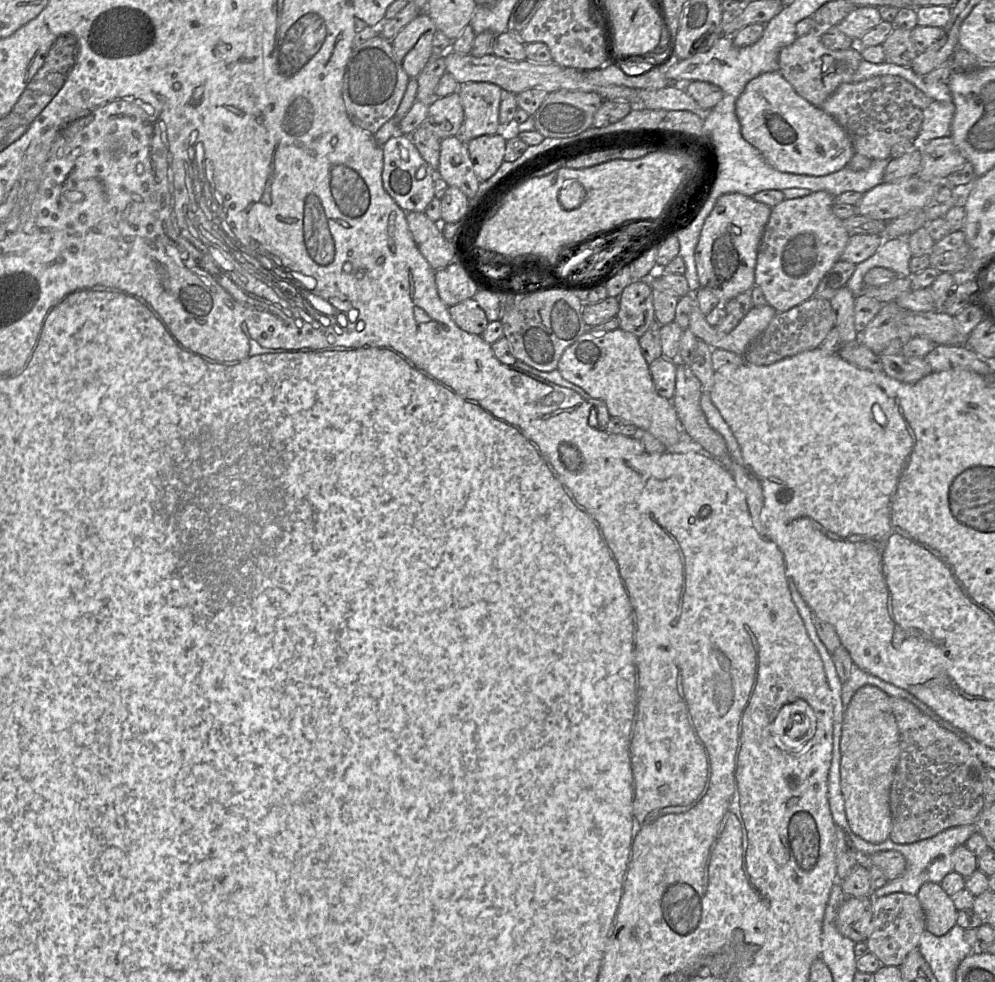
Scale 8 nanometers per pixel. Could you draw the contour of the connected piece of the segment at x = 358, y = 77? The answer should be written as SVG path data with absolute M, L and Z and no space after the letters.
M379 34L353 46L345 67L342 96L347 115L354 125L373 135L394 117L410 79L396 60L390 41Z

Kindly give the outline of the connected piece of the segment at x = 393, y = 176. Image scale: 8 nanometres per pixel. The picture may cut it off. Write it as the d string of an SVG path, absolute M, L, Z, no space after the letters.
M395 134L383 145L382 184L405 212L424 212L434 196L435 171L422 158L409 136Z

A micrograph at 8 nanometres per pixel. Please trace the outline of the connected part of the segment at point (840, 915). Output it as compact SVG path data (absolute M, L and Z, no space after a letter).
M846 897L838 909L835 925L845 937L866 942L871 931L872 898Z

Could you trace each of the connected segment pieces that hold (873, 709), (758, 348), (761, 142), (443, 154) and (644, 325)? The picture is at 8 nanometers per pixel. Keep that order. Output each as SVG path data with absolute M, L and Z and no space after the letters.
M864 685L844 710L841 738L841 791L852 832L879 844L887 840L892 827L890 789L899 761L899 732L890 697L873 685Z
M812 297L786 312L777 312L768 327L751 343L745 353L745 361L754 365L770 365L804 351L816 349L836 324L831 302Z
M780 72L763 73L749 81L736 101L735 112L744 139L778 171L823 176L845 167L855 153L839 123L801 97Z
M450 136L440 141L436 173L448 186L460 189L468 199L472 199L478 191L480 181L473 171L466 143L458 136Z
M649 280L630 283L618 300L620 328L640 338L656 321Z

